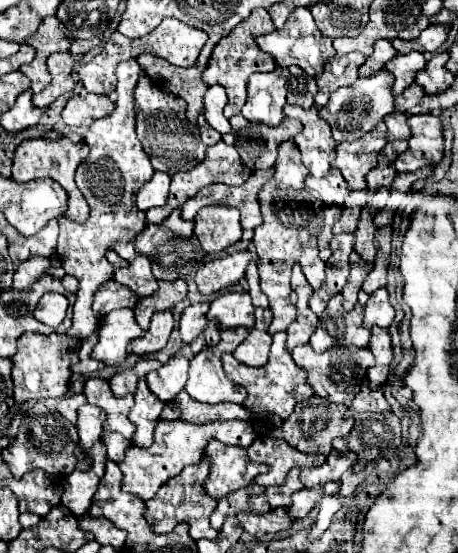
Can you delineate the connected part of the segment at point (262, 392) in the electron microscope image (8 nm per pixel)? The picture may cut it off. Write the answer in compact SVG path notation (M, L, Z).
M280 331L273 336L270 360L268 360L268 364L272 364L272 372L268 370L268 366L260 366L260 368L246 366L246 364L238 362L232 354L224 354L224 358L222 358L226 376L248 390L248 398L246 398L244 406L246 406L246 410L250 410L250 414L254 418L264 418L266 414L276 414L278 418L284 420L292 412L296 402L312 396L312 388L308 388L308 384L304 384L304 370L294 364L290 352L284 348L286 335L285 331Z

